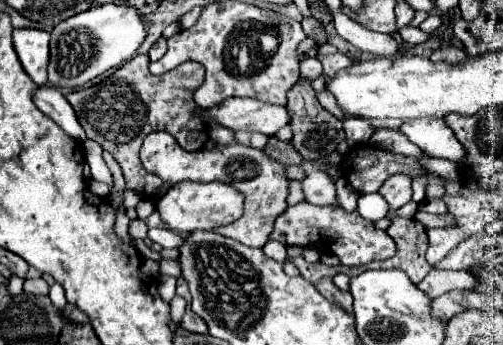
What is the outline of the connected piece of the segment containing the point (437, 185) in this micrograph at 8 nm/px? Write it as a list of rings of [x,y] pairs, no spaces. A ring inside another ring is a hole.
[[[427,174],[429,176],[429,186],[427,186],[427,198],[441,198],[445,194],[443,190],[443,182],[435,180],[435,174]]]

